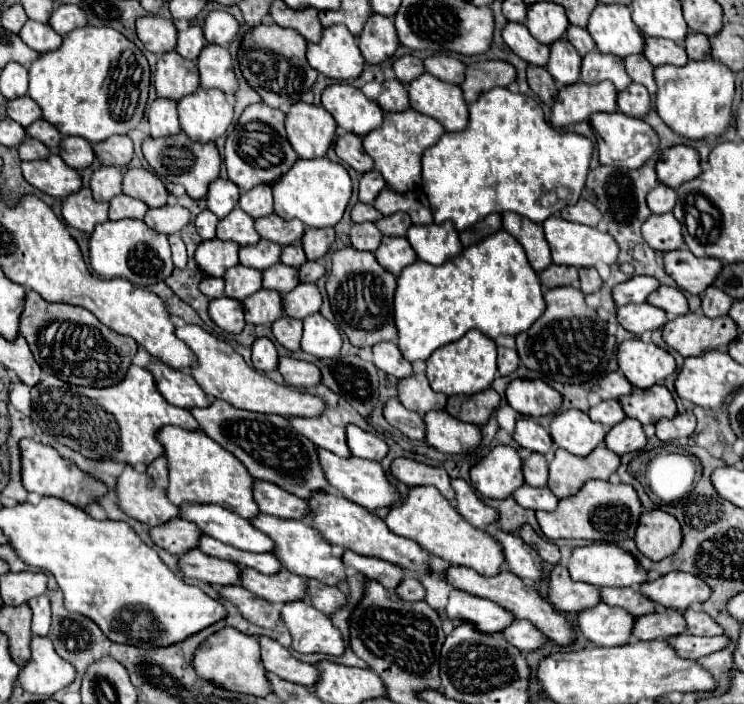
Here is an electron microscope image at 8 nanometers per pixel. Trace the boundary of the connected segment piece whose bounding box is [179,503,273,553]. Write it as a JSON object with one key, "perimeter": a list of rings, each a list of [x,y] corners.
{"perimeter":[[[181,503],[179,517],[193,521],[205,535],[231,547],[253,553],[273,551],[273,541],[269,541],[265,533],[253,529],[247,519],[213,503]]]}

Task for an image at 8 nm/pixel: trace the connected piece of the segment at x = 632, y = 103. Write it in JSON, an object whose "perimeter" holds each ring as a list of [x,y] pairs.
{"perimeter":[[[631,83],[625,91],[617,95],[617,107],[631,117],[645,117],[653,109],[651,95],[645,91],[645,87],[637,83]]]}

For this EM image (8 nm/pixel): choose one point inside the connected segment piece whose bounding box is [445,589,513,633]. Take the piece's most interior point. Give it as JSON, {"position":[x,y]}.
{"position":[487,616]}

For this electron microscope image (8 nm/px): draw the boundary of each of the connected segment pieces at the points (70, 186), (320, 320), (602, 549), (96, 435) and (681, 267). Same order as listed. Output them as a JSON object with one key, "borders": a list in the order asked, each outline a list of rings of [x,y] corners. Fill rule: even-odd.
{"borders":[[[[49,155],[41,161],[23,161],[23,177],[39,191],[51,197],[67,197],[81,189],[81,177],[59,155]]],[[[321,313],[309,315],[309,319],[303,321],[303,339],[301,349],[309,355],[315,355],[319,359],[331,359],[341,353],[343,337],[339,329],[327,321]]],[[[591,543],[571,549],[567,569],[573,581],[585,581],[595,587],[637,587],[647,581],[647,571],[635,561],[635,557],[613,543]]],[[[129,365],[127,375],[113,387],[77,387],[53,375],[47,375],[31,389],[31,419],[45,435],[81,453],[89,459],[111,459],[127,465],[149,465],[163,455],[163,447],[155,439],[155,431],[163,425],[177,425],[183,429],[199,429],[197,421],[187,409],[173,407],[157,391],[153,375]]],[[[677,249],[663,255],[665,271],[675,279],[679,289],[701,295],[713,285],[723,263],[719,259],[699,259],[689,249]]]]}

